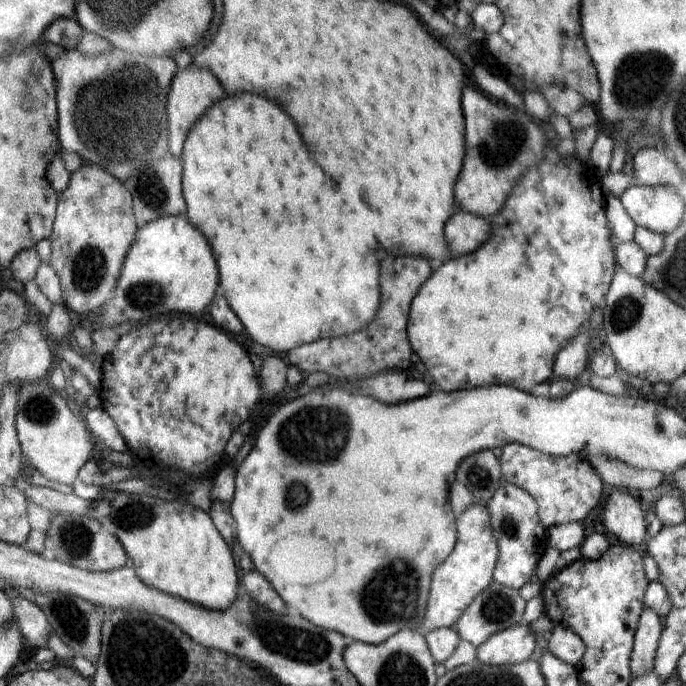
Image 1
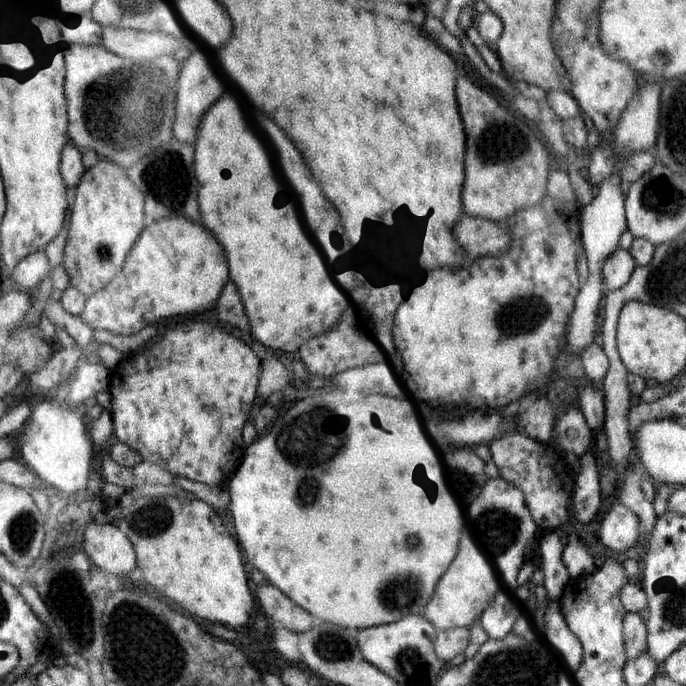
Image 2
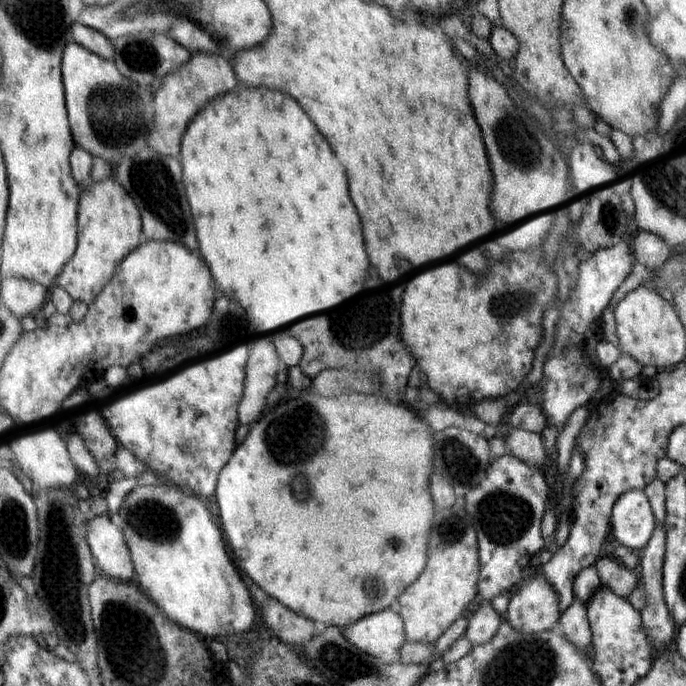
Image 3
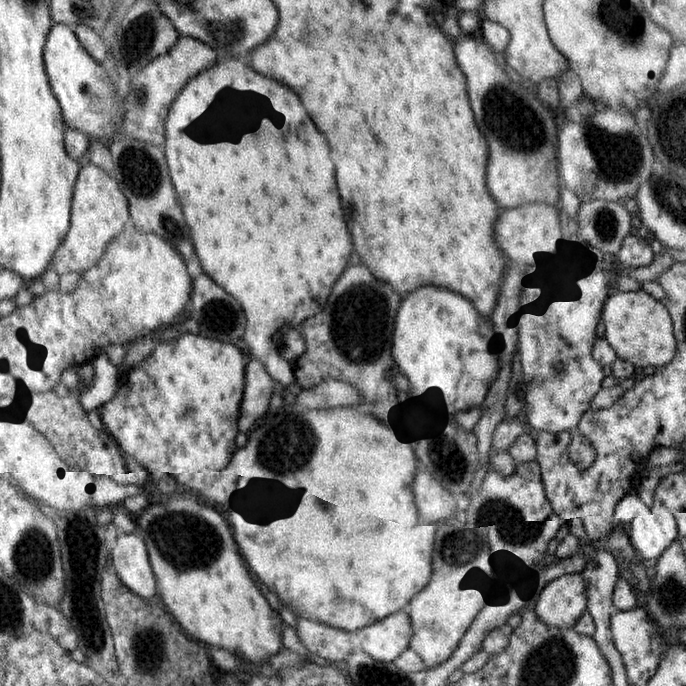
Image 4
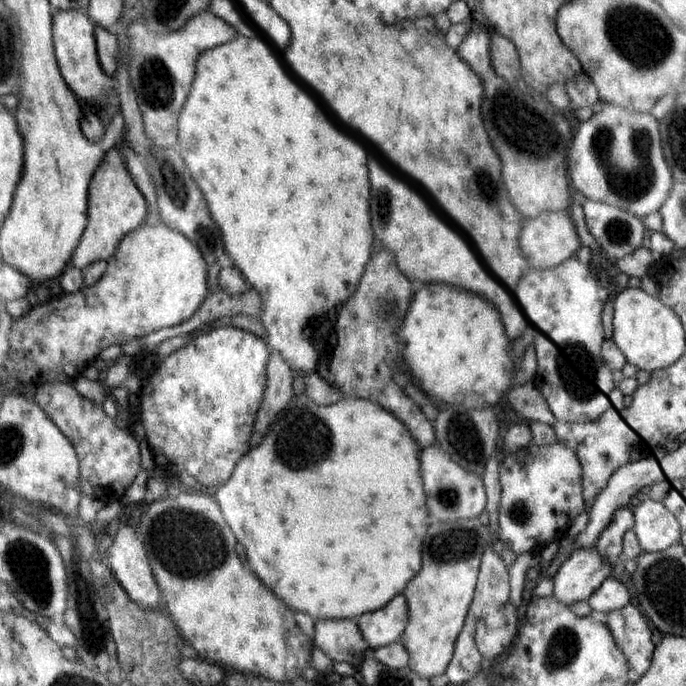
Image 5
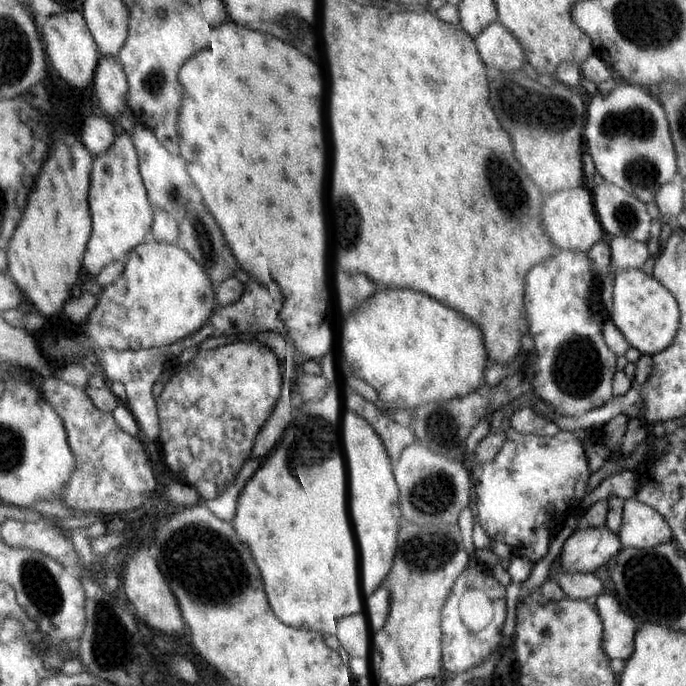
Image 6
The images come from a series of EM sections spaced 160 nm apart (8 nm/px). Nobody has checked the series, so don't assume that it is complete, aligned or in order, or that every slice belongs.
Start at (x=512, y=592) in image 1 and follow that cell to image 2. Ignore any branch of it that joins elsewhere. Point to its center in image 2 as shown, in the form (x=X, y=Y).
(x=500, y=619)

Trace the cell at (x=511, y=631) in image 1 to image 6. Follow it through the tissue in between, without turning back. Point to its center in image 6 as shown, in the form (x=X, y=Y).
(x=591, y=548)

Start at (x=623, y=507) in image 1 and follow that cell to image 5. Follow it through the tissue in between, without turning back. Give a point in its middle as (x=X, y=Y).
(x=656, y=529)

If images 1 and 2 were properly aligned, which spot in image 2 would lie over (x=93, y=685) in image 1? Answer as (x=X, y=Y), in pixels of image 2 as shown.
(x=99, y=681)

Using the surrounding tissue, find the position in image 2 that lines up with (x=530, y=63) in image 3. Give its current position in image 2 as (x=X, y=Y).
(x=518, y=53)

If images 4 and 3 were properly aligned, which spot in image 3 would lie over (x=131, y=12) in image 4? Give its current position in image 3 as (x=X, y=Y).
(x=145, y=18)

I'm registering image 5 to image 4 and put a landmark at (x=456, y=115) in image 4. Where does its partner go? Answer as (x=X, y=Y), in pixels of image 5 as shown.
(x=453, y=127)

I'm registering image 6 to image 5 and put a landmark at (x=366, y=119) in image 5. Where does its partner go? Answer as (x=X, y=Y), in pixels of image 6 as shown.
(x=362, y=97)

